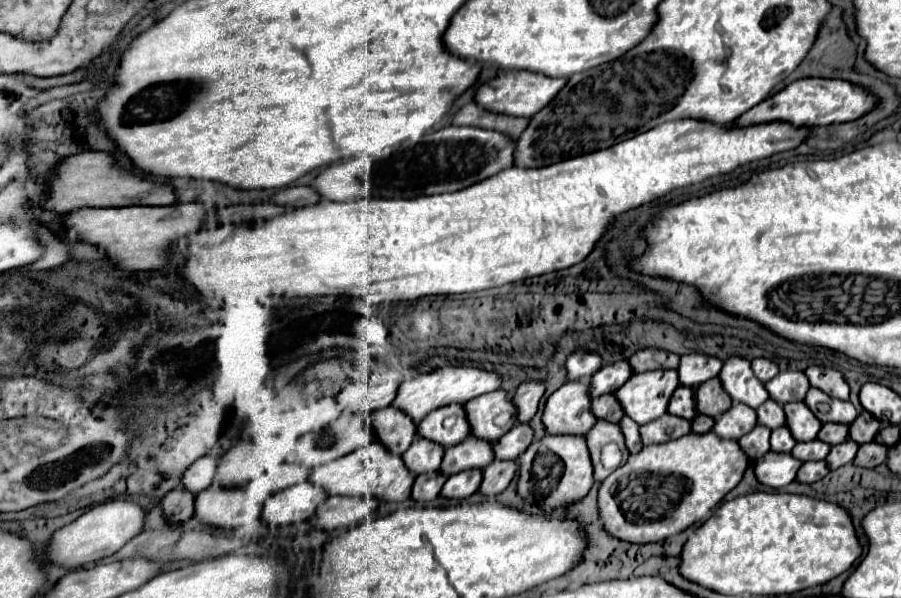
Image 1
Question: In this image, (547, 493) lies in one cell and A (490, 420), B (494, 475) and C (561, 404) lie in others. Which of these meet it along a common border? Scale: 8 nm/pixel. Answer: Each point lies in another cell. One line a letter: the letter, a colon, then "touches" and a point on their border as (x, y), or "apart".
A: apart
B: touches (517, 468)
C: touches (566, 434)

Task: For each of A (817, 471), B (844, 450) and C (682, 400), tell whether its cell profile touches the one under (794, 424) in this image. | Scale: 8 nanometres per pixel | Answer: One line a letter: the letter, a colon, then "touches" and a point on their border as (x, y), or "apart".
A: apart
B: apart
C: apart

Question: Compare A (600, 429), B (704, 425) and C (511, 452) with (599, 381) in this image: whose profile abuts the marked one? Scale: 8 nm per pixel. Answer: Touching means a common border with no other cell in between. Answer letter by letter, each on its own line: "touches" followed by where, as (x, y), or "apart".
A: apart
B: apart
C: apart

